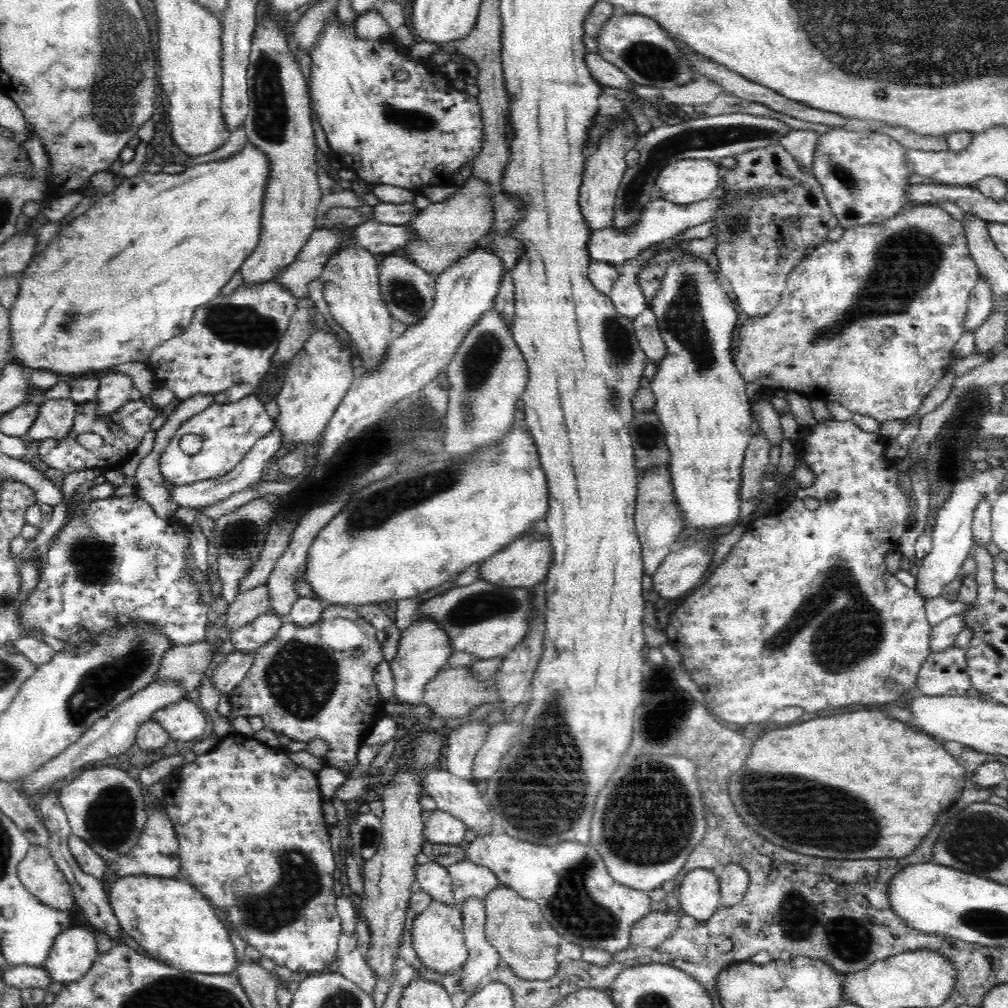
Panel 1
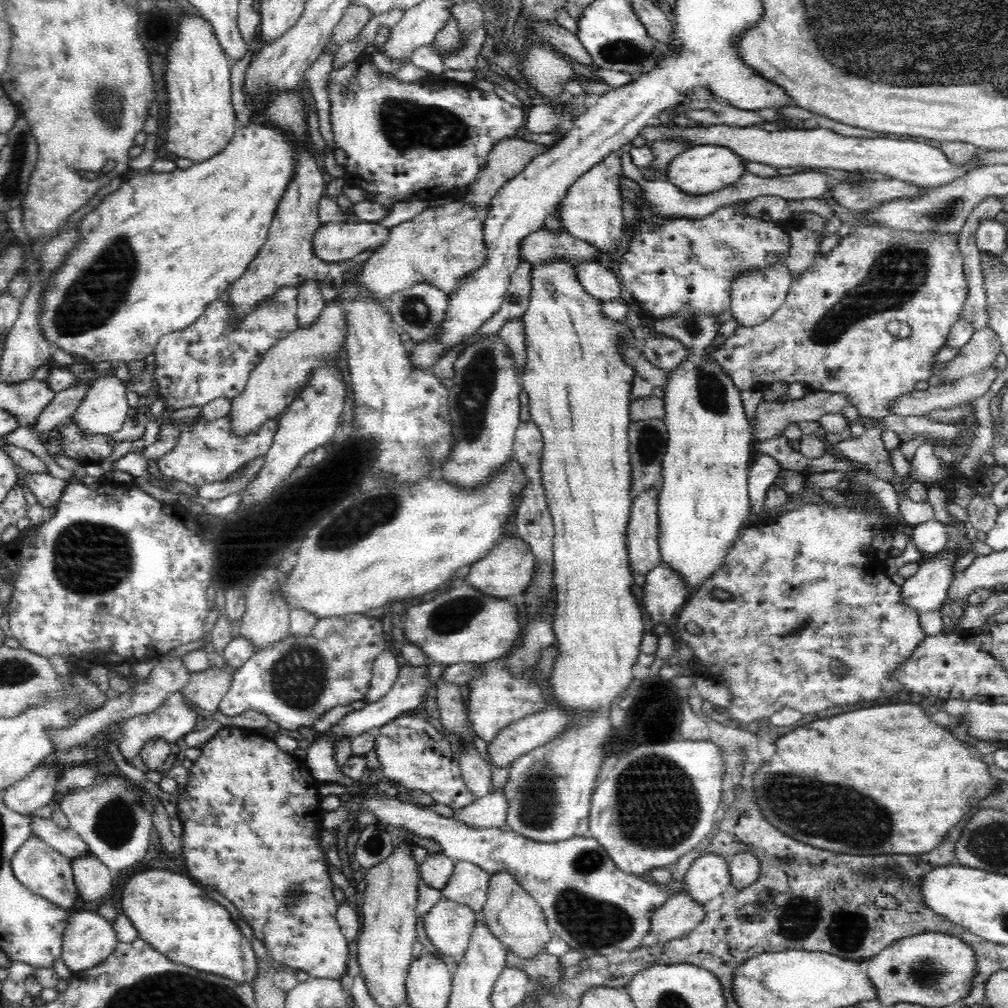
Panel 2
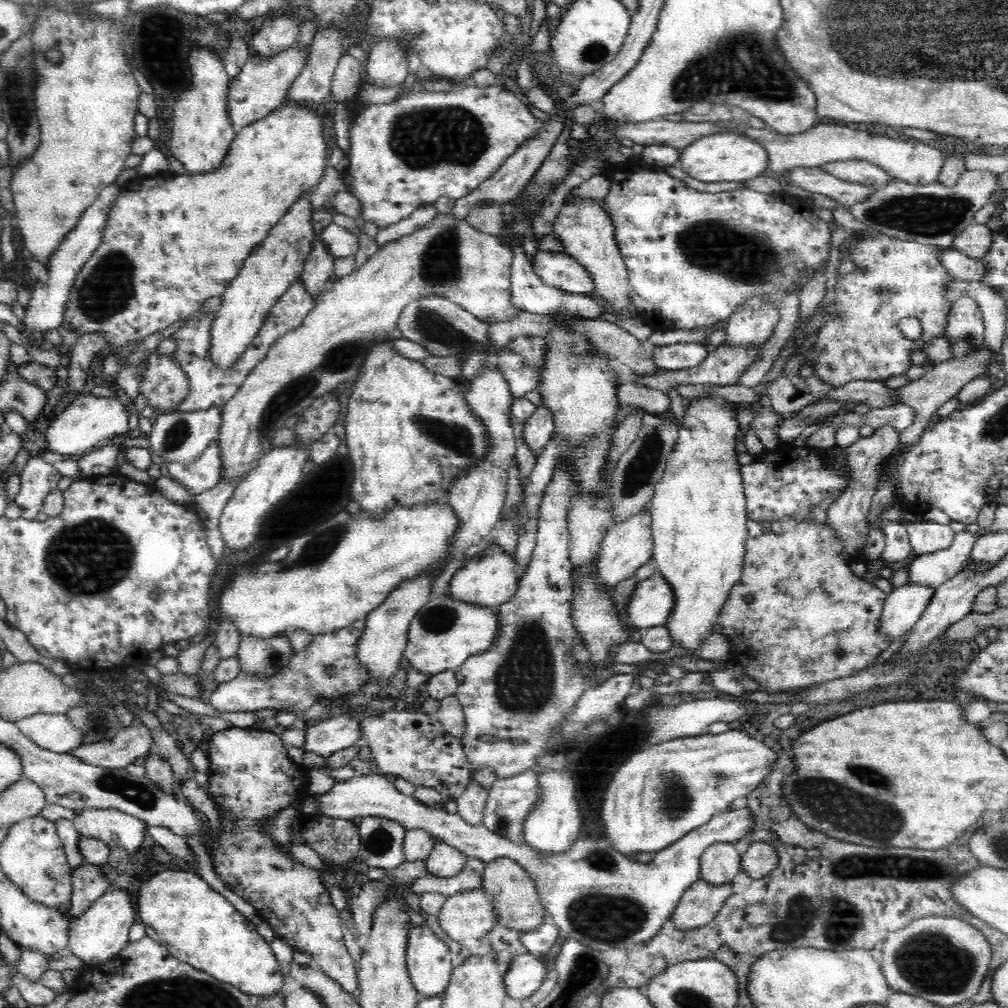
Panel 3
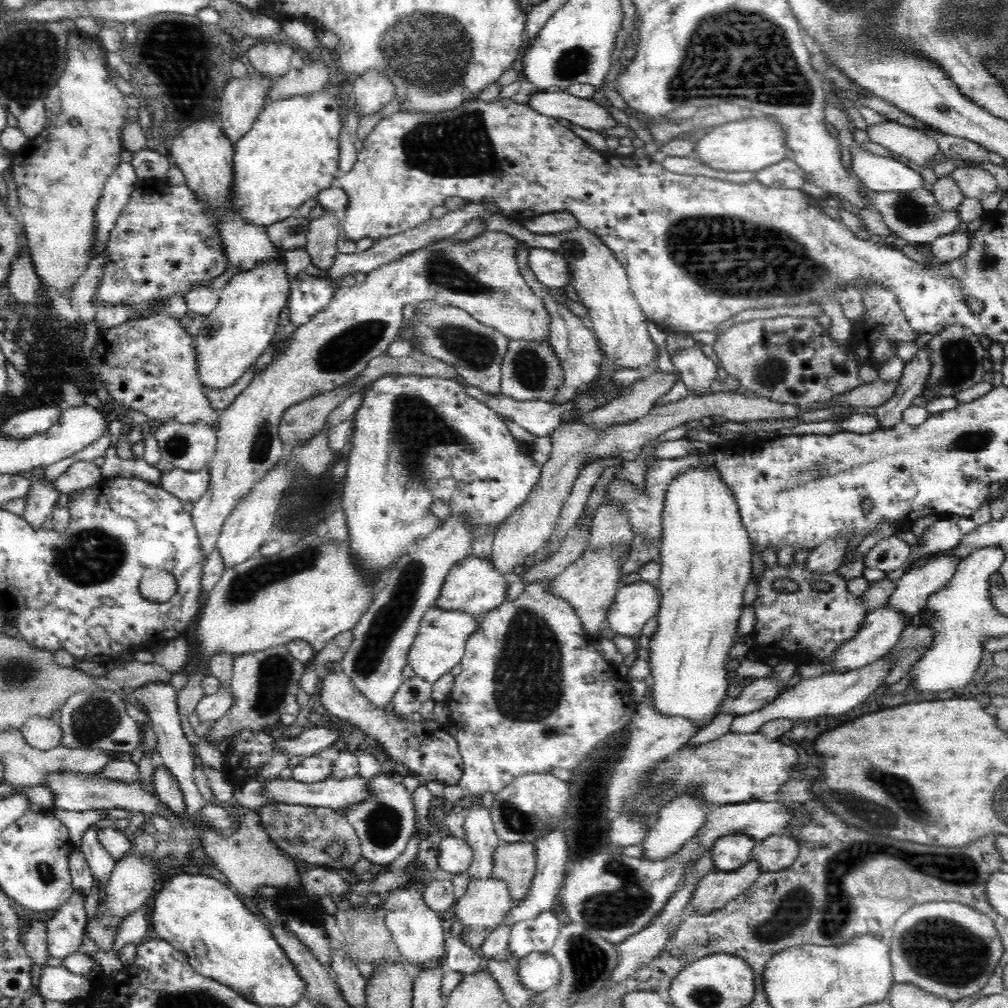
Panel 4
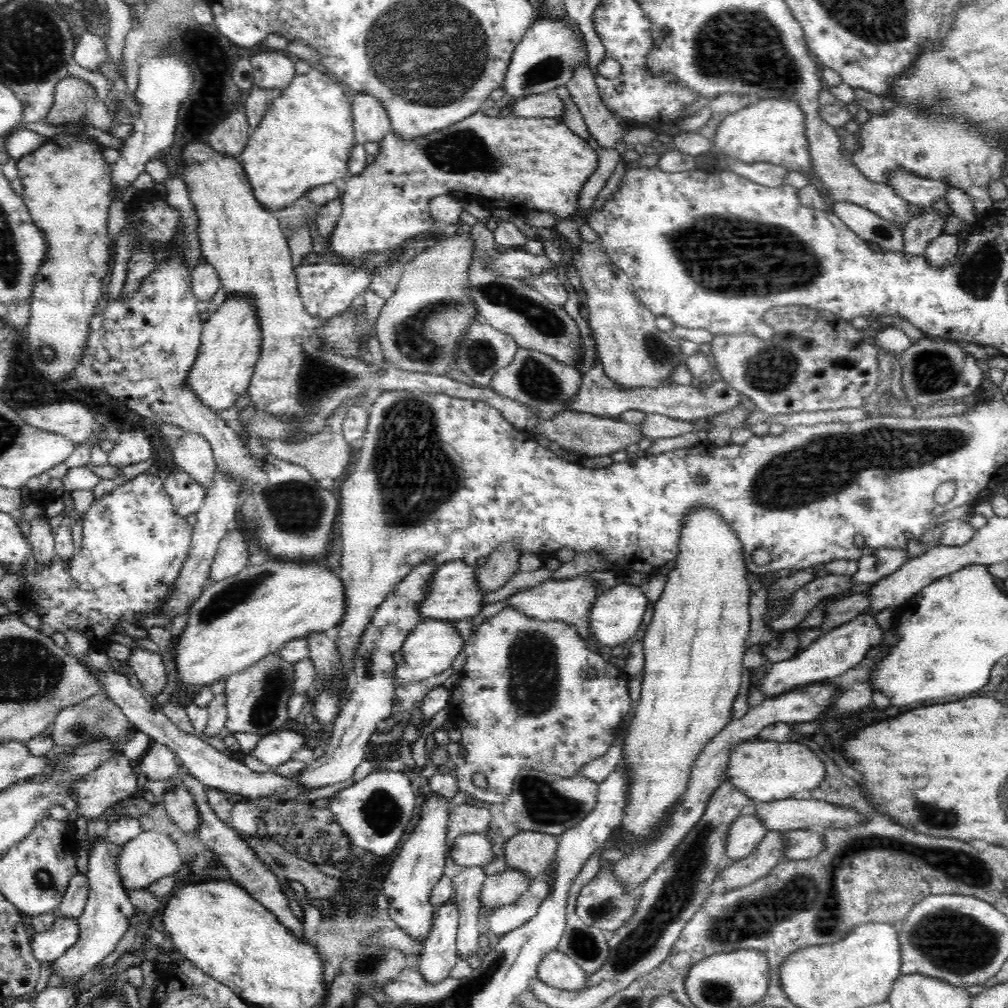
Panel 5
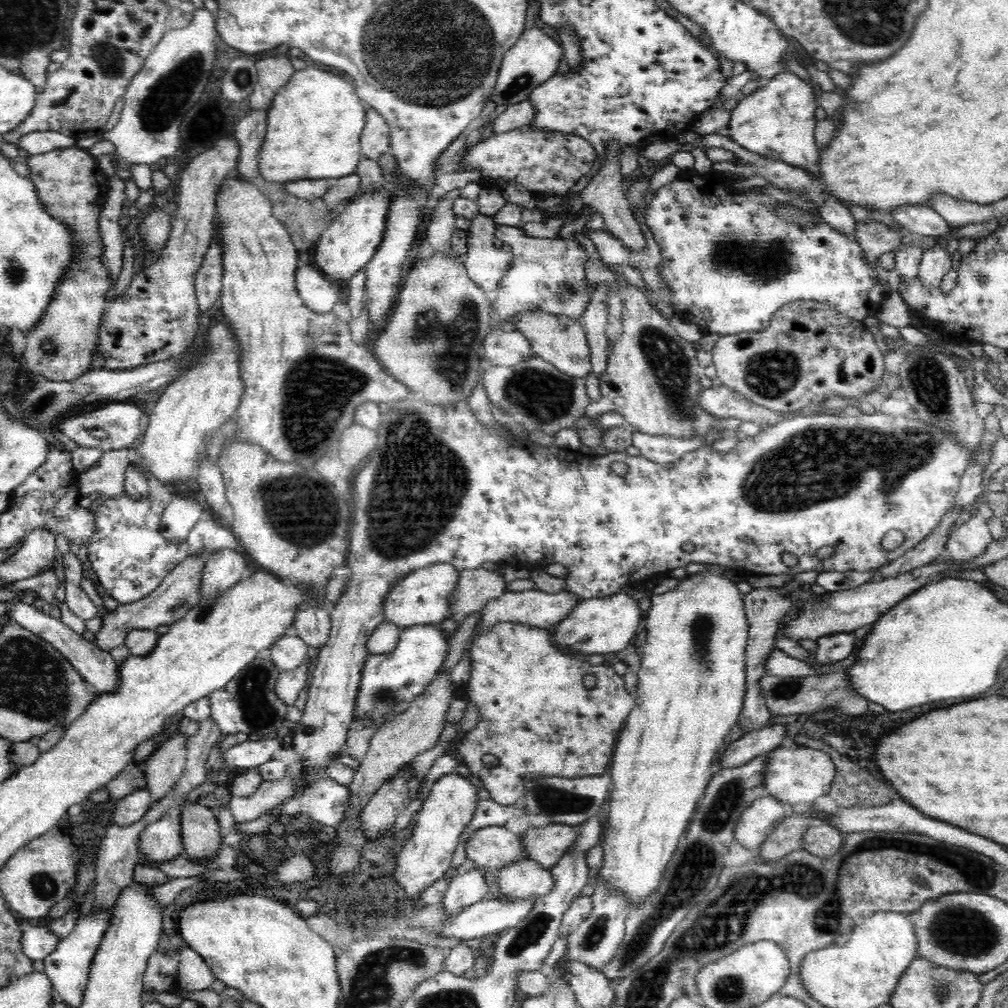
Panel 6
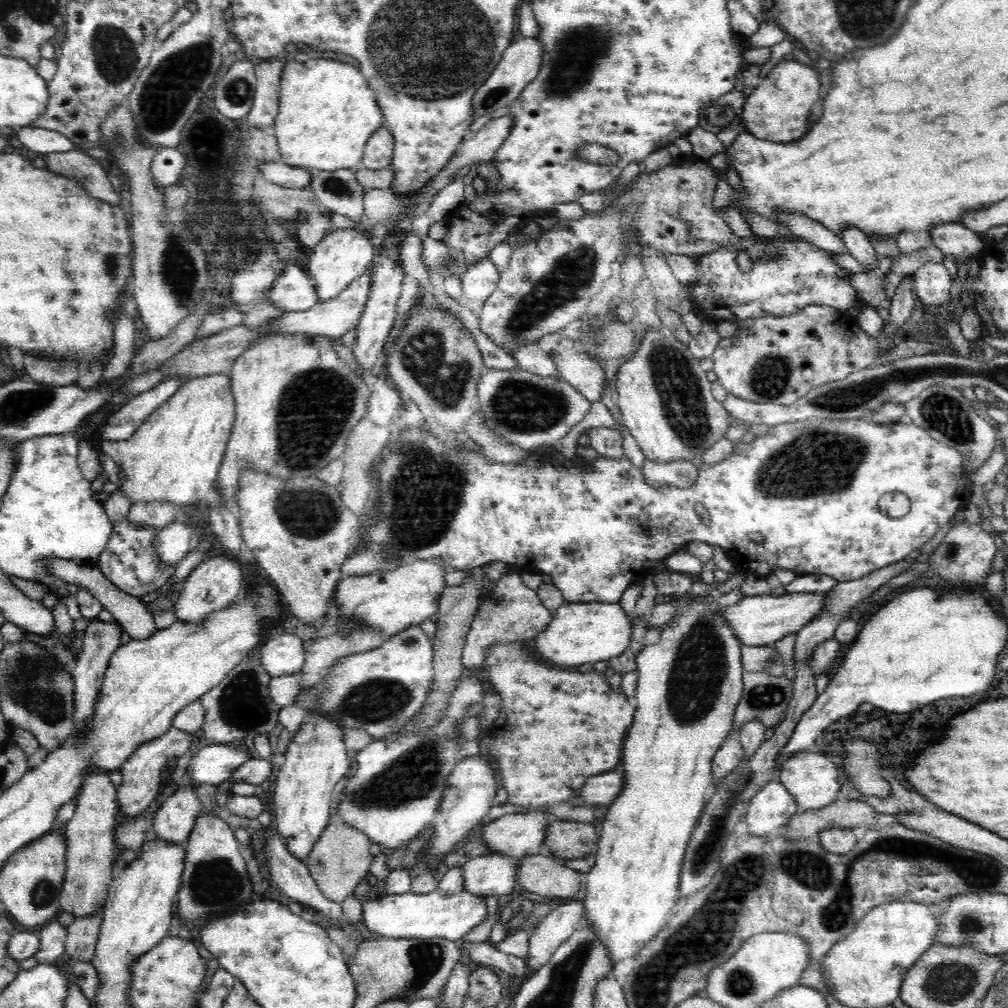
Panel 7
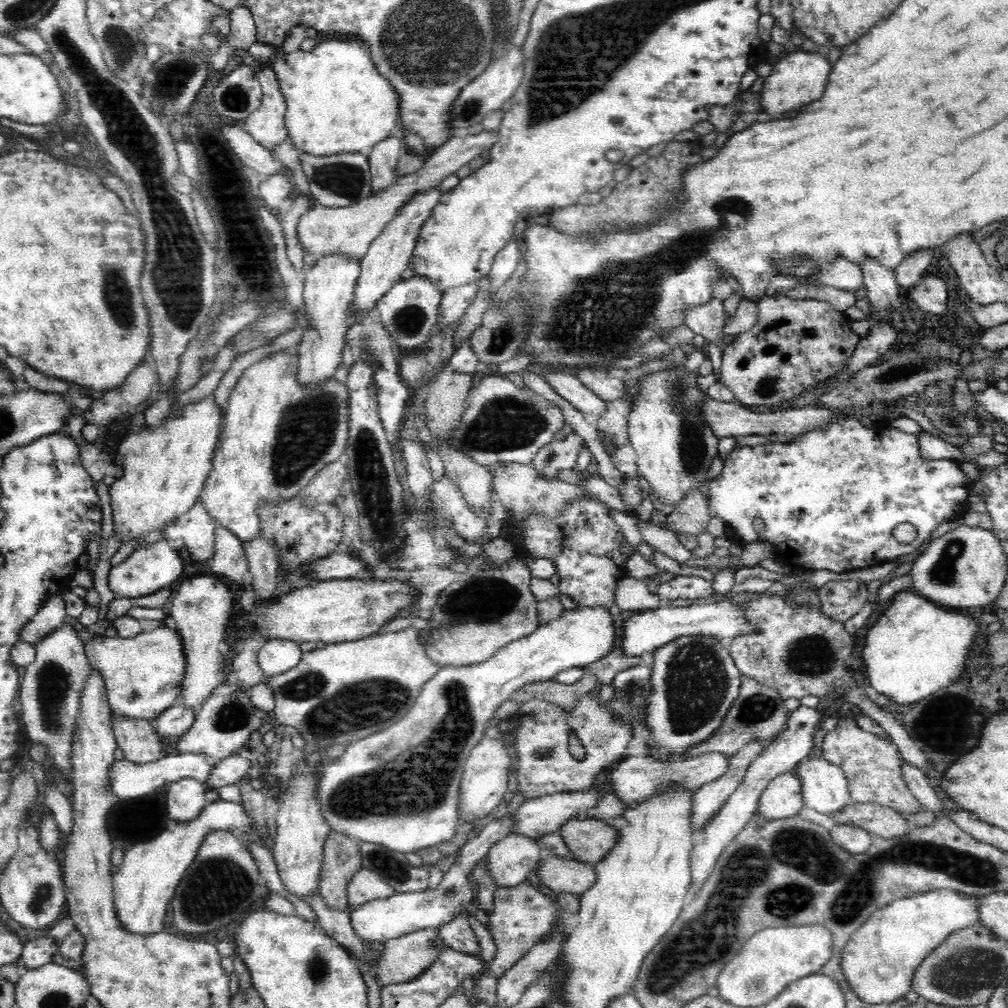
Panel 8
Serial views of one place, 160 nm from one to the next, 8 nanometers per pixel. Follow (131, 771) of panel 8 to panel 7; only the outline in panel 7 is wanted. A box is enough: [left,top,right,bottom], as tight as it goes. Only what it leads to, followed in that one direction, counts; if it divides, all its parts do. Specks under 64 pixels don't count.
[186,744,252,786]

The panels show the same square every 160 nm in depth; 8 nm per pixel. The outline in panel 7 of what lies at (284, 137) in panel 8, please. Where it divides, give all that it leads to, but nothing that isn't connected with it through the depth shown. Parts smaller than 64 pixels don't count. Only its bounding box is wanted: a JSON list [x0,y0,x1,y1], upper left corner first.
[244,59,284,128]

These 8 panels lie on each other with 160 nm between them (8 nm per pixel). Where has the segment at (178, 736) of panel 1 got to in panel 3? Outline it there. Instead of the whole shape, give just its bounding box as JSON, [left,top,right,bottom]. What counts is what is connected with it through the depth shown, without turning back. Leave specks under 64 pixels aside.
[70,726,150,769]

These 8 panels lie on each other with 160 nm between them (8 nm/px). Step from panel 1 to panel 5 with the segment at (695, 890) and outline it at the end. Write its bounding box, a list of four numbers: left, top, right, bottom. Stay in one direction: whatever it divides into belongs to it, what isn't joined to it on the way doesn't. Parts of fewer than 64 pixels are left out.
[725,811,766,862]

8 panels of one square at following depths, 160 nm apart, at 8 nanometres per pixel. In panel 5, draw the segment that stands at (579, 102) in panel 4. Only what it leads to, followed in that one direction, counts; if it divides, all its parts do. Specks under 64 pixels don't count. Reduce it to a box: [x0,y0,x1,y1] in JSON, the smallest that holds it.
[511,91,564,118]

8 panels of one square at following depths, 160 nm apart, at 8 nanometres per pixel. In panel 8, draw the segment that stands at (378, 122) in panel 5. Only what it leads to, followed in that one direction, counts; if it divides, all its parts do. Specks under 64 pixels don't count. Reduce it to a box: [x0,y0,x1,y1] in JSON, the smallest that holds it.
[367,136,404,189]

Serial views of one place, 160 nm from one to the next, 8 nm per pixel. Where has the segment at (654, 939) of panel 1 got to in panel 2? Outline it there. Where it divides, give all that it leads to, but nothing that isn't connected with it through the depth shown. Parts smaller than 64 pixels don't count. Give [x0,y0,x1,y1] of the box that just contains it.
[649,890,706,943]

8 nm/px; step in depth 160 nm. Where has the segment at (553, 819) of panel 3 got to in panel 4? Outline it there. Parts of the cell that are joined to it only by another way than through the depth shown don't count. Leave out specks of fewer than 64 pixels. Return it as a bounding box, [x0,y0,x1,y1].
[505,825,569,924]

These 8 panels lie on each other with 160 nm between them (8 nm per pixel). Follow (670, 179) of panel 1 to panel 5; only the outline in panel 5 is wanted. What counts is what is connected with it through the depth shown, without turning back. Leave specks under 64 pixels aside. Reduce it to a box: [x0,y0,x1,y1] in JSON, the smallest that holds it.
[713,99,812,172]

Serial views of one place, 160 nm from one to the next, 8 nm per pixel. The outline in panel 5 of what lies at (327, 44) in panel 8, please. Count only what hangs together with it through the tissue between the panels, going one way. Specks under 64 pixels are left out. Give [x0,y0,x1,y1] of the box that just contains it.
[240,68,355,212]

